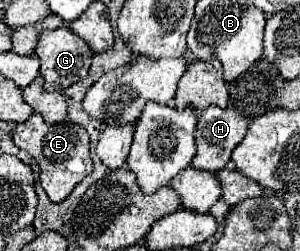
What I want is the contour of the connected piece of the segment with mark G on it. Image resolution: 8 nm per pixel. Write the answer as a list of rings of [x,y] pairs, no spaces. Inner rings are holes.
[[[62,26],[62,28],[56,28],[56,30],[44,30],[40,34],[38,46],[36,46],[36,56],[42,62],[40,74],[44,76],[44,90],[62,92],[70,84],[88,76],[88,68],[90,68],[94,52],[90,50],[90,46],[82,38],[76,38],[76,34],[72,34],[72,30]]]

